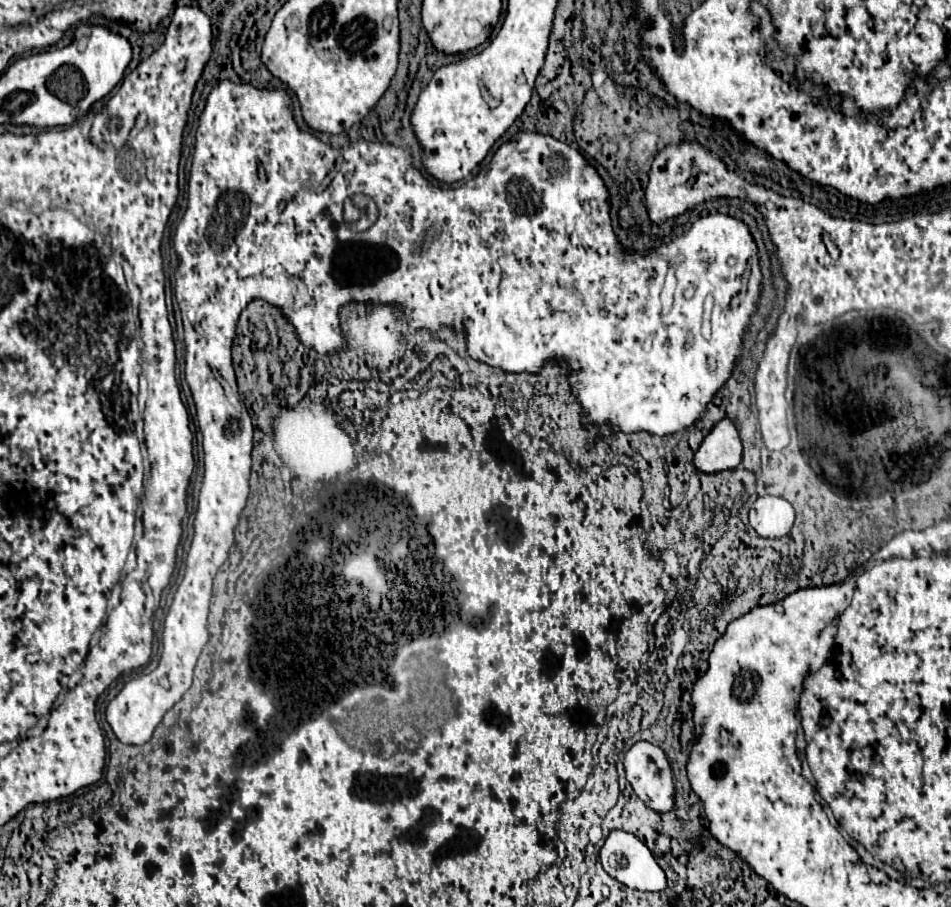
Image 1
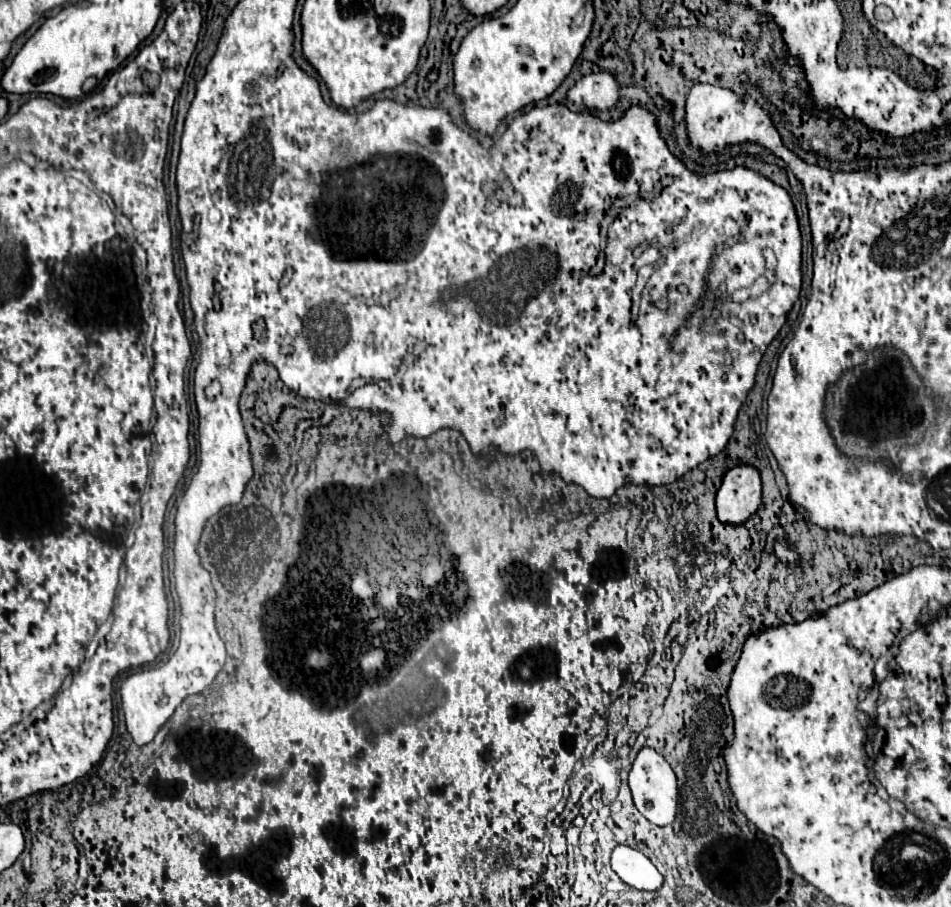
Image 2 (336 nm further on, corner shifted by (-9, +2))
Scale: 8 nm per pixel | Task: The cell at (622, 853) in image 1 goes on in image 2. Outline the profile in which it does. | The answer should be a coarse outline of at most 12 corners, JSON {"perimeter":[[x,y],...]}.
{"perimeter":[[628,845],[612,851],[610,867],[626,885],[656,891],[662,873]]}

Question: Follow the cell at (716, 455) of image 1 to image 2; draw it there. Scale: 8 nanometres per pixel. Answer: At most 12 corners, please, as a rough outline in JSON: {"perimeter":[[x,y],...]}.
{"perimeter":[[750,465],[724,475],[718,519],[744,525],[762,501],[760,475]]}

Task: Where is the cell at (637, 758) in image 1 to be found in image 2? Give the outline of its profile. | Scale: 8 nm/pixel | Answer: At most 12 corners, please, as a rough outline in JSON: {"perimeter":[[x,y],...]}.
{"perimeter":[[644,747],[628,775],[636,809],[670,825],[678,809],[676,775]]}

